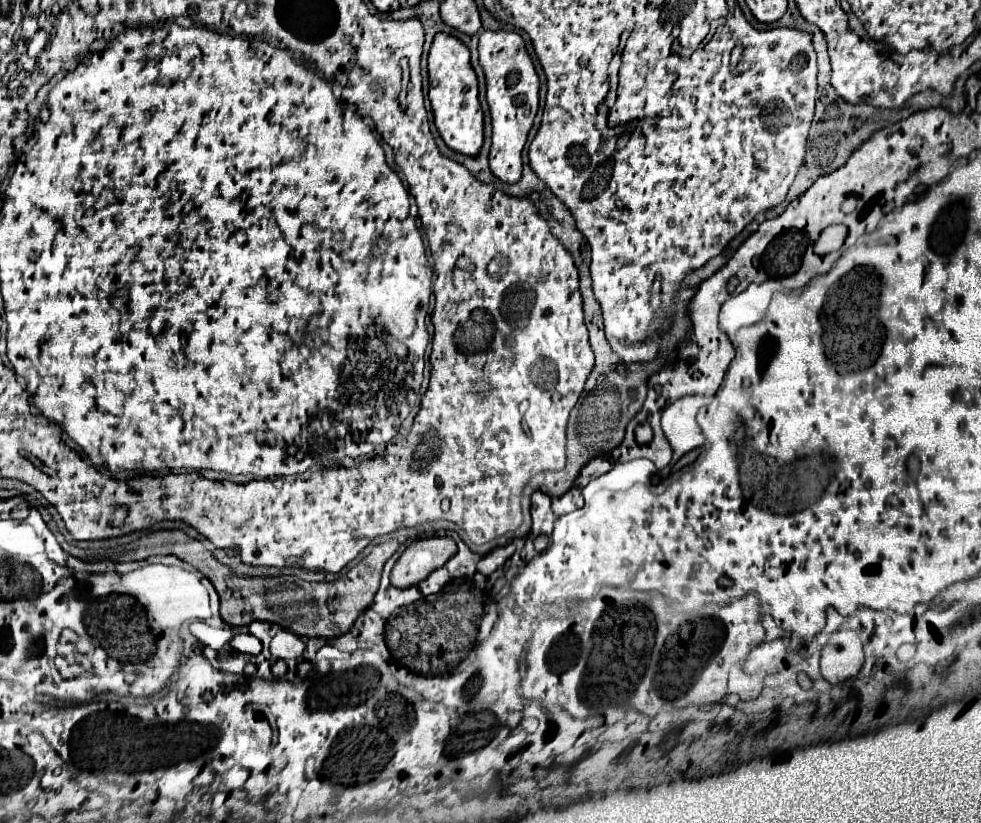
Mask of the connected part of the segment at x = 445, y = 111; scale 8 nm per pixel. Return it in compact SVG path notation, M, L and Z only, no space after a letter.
M437 34L429 58L427 58L429 78L437 78L437 84L429 88L429 100L431 100L431 112L435 126L445 140L445 144L461 154L477 154L483 142L483 112L479 104L479 88L477 88L477 76L469 62L469 50L463 42L459 42L451 34Z

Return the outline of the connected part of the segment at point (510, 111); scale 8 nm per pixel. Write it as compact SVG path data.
M481 32L479 34L479 64L485 72L487 104L493 126L493 144L489 168L495 178L505 184L515 184L521 178L521 152L527 142L533 118L539 106L539 78L527 54L525 42L515 32Z

